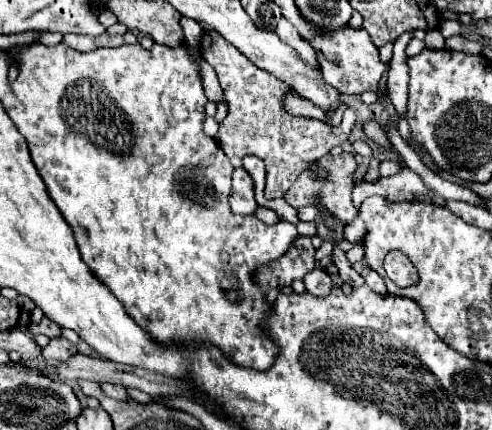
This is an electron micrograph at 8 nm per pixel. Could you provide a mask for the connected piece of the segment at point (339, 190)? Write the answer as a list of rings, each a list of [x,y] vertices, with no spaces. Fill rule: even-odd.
[[[341,153],[339,157],[329,155],[329,167],[325,165],[325,161],[323,161],[323,163],[315,161],[309,169],[305,169],[305,171],[297,177],[297,181],[293,183],[293,187],[289,189],[289,193],[285,193],[283,199],[285,199],[291,207],[295,207],[295,209],[299,209],[299,207],[303,207],[303,205],[321,205],[321,207],[325,207],[329,213],[341,215],[339,219],[341,219],[343,223],[351,223],[351,221],[359,215],[357,207],[355,207],[353,201],[351,201],[353,187],[355,187],[355,173],[357,173],[357,161],[355,161],[355,157],[353,157],[351,153]],[[317,169],[325,169],[327,175],[325,175],[325,177],[319,177],[319,175],[317,175]]]

